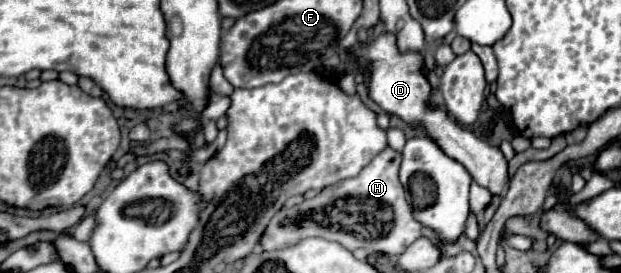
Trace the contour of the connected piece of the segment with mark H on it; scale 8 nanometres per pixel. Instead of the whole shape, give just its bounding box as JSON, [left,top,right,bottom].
[261,147,423,257]

